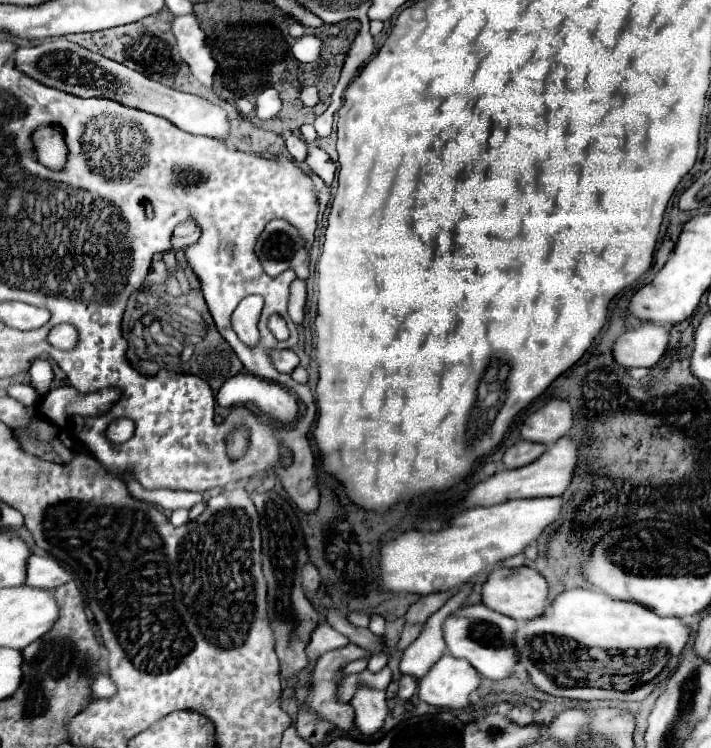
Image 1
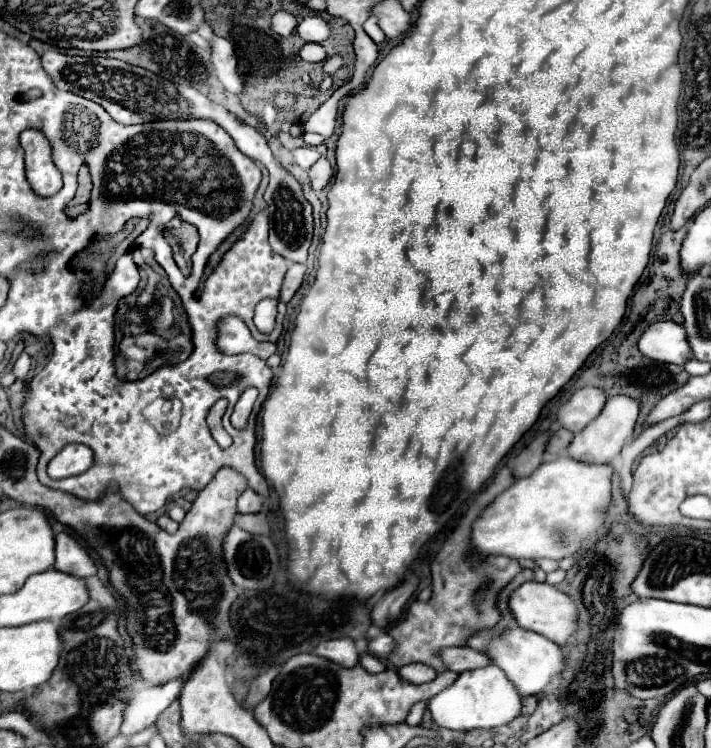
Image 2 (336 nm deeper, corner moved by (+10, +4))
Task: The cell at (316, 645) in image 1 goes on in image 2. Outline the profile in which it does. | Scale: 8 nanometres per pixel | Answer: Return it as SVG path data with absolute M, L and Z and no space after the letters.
M351 638L325 640L313 652L317 656L329 658L331 662L337 662L339 666L345 666L345 668L353 668L359 662L359 652L355 650L355 642Z

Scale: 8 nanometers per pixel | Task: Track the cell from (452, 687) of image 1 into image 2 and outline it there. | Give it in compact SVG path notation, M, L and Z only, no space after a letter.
M491 664L481 670L463 672L453 686L445 688L441 694L429 700L429 710L433 714L435 724L449 730L457 732L469 732L475 728L493 730L521 716L521 694L517 692L515 684L505 676L505 672L499 666Z

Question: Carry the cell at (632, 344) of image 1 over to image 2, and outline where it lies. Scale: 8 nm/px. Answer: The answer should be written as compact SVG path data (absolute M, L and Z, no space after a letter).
M669 320L651 324L639 340L639 350L647 358L657 358L657 362L669 362L679 366L693 358L685 328Z

